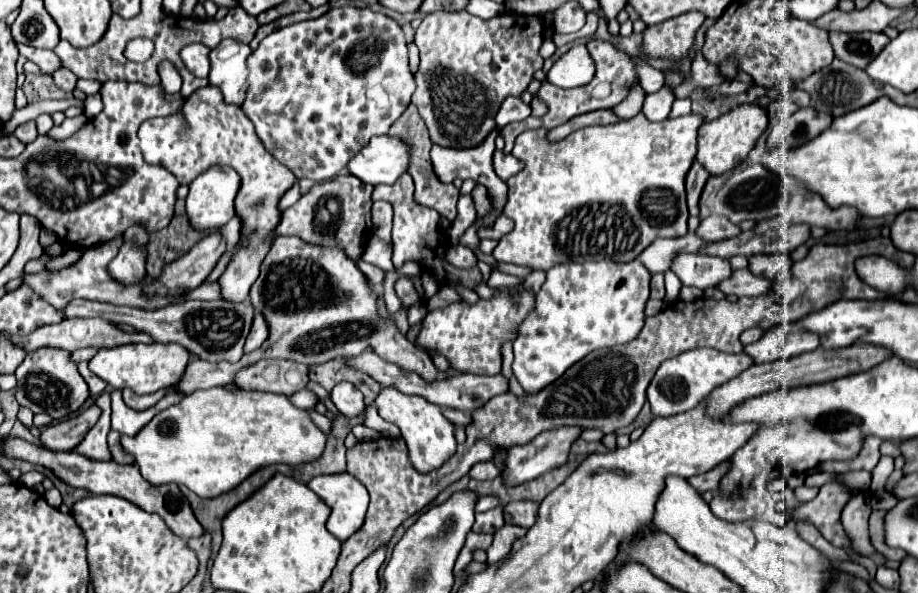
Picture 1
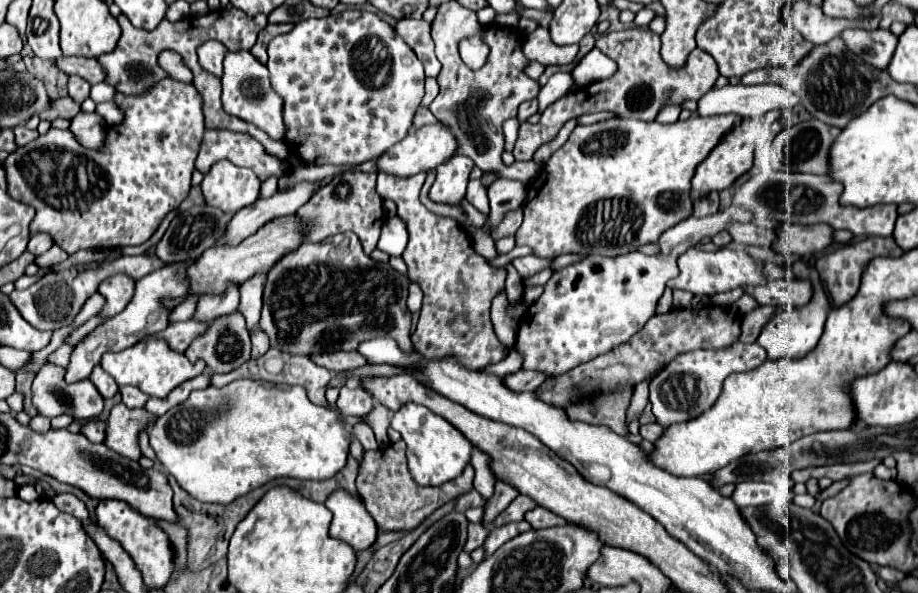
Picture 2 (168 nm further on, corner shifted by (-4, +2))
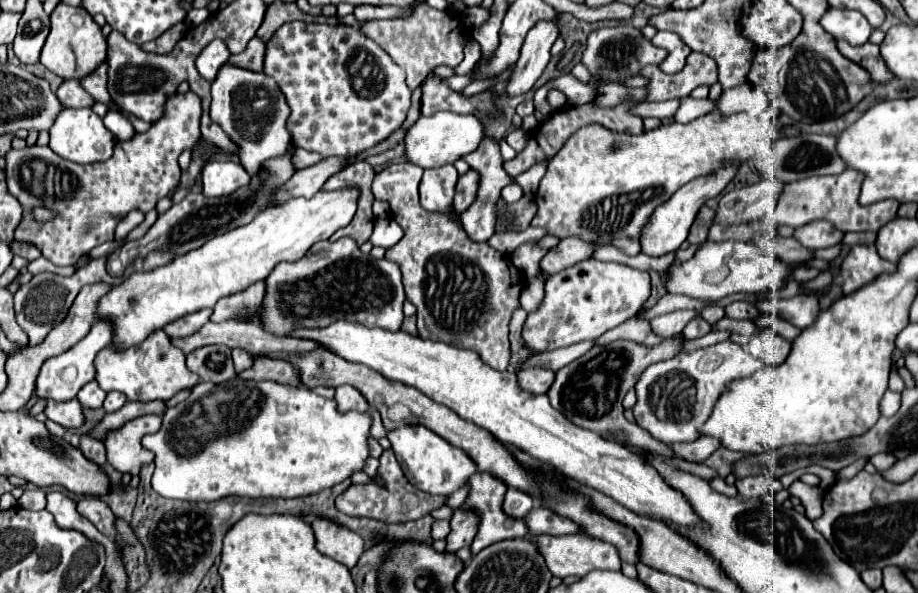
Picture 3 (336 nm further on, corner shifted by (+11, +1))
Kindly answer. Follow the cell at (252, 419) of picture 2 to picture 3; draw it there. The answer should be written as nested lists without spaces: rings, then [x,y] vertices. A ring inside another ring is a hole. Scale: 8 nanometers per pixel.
[[[232,379],[220,385],[198,383],[184,403],[166,409],[162,429],[144,437],[142,445],[156,455],[152,489],[166,499],[218,501],[228,495],[288,499],[320,493],[362,471],[370,457],[370,427],[368,413],[338,411],[334,399],[324,399],[306,387]]]

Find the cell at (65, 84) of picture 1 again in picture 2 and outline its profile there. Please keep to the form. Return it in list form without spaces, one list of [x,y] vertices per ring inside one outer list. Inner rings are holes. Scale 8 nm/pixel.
[[[69,76],[69,82],[67,82],[67,88],[69,88],[69,96],[77,102],[83,102],[87,96],[89,96],[89,82],[79,78],[79,76]]]

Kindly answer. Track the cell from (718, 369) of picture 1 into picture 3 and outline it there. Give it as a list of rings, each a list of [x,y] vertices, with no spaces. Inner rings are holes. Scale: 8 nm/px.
[[[722,341],[712,347],[680,353],[674,359],[654,363],[636,383],[638,401],[632,407],[634,421],[666,445],[696,441],[700,437],[700,427],[706,423],[714,403],[724,395],[726,387],[736,379],[750,377],[756,369],[756,359],[734,341]]]

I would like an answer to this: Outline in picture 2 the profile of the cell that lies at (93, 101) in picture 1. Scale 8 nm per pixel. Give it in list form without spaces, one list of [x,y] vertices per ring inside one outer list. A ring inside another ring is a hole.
[[[103,102],[103,104],[97,104],[95,112],[97,112],[99,116],[103,116],[103,120],[107,120],[107,124],[117,124],[117,122],[123,120],[123,114],[121,114],[121,110],[117,108],[115,102]]]

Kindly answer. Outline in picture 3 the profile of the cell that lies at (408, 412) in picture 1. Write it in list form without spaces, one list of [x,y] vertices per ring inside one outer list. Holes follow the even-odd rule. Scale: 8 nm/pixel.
[[[402,425],[400,429],[390,431],[388,439],[408,481],[416,489],[426,491],[430,495],[452,495],[454,491],[464,487],[470,481],[470,477],[478,471],[476,463],[460,447],[450,445],[446,439],[432,433],[424,425]]]

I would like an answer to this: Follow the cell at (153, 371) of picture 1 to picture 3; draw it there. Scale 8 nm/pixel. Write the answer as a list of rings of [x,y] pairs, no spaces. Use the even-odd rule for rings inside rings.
[[[156,331],[148,341],[142,341],[132,349],[102,349],[96,355],[96,381],[104,391],[122,391],[128,401],[166,401],[182,389],[192,389],[198,383],[198,377],[186,367],[186,355],[170,343],[168,335]]]

